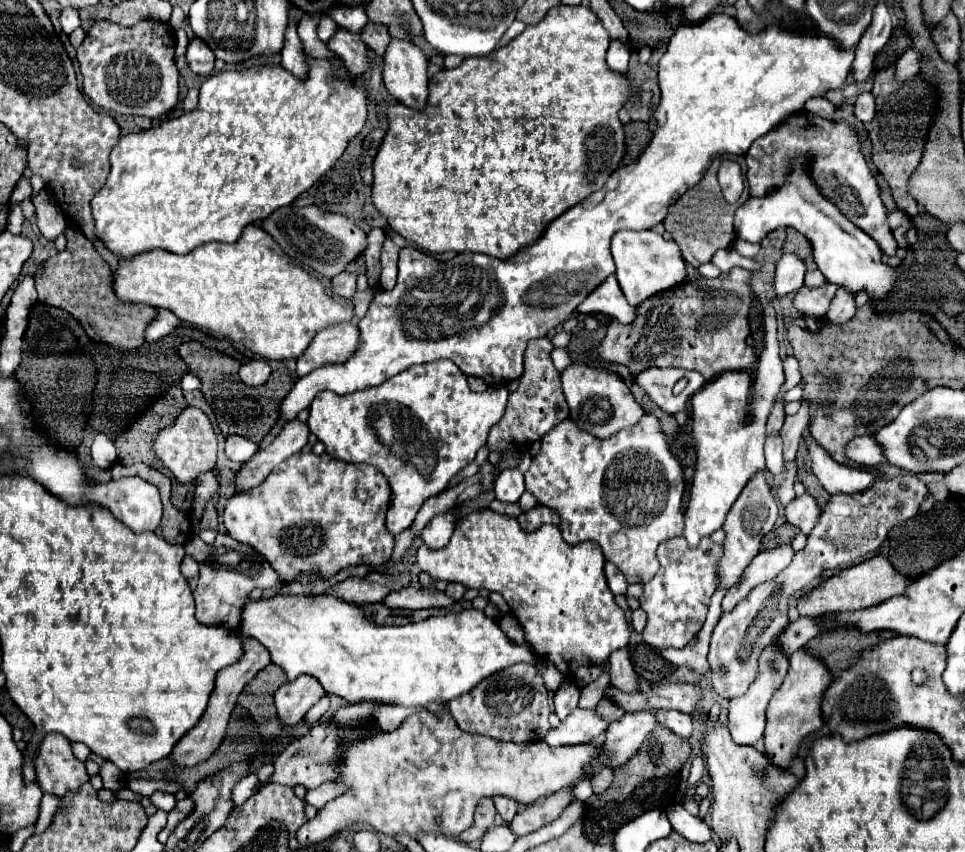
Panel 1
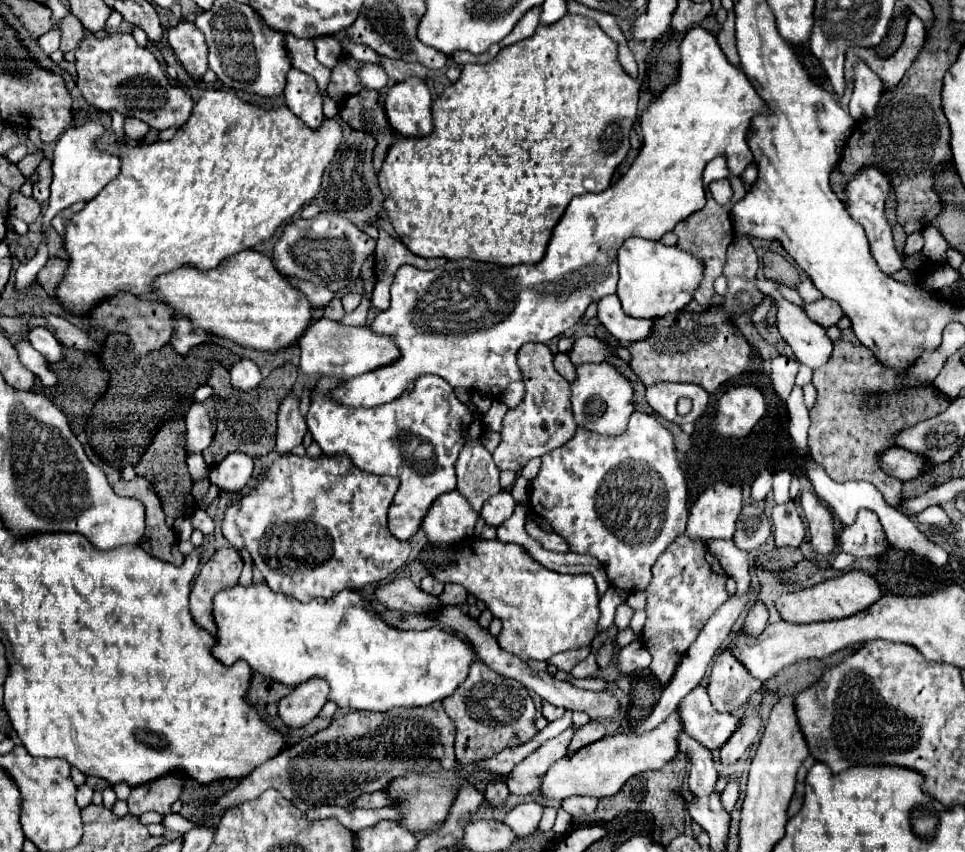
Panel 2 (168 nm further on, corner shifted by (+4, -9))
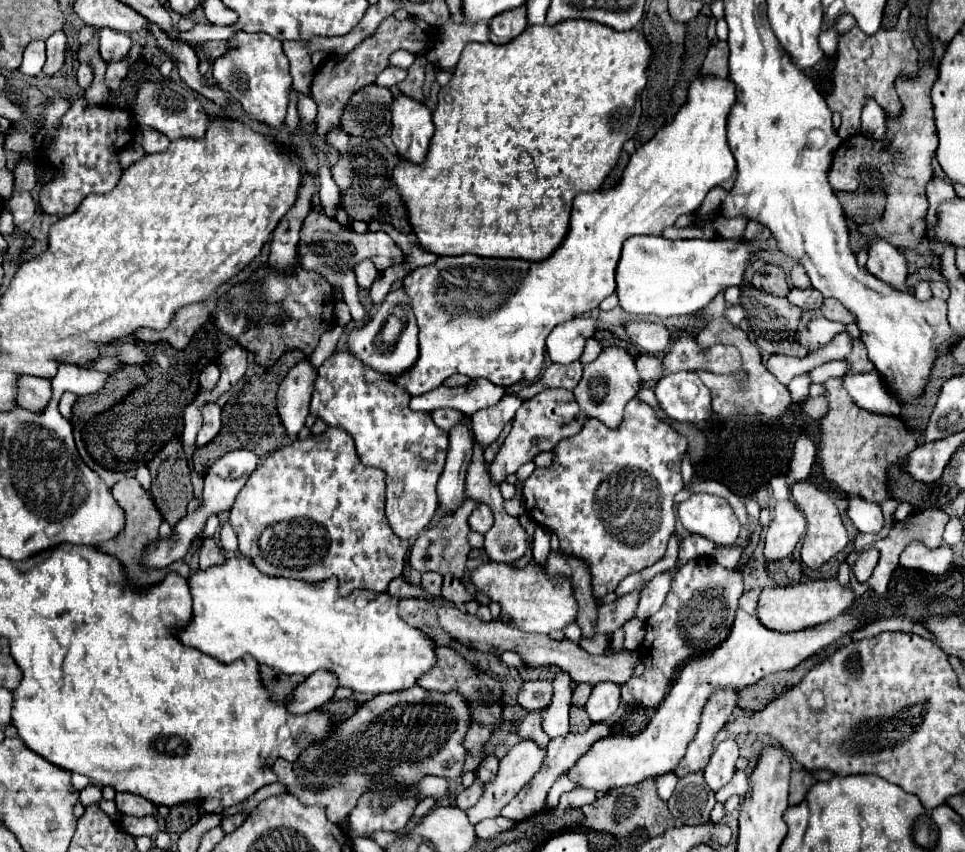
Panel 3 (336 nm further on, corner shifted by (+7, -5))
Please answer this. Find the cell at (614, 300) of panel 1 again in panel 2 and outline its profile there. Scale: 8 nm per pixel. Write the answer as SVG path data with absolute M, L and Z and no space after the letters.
M615 294L601 298L597 318L623 344L639 342L639 340L651 336L651 320L627 316Z

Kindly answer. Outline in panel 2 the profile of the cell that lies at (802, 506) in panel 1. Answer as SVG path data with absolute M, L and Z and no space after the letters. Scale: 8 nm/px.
M793 500L781 506L773 506L771 522L773 522L773 536L775 536L777 548L783 548L783 546L797 548L803 542L805 524Z

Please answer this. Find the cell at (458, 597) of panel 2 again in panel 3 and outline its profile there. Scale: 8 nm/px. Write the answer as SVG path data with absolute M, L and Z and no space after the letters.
M444 576L444 584L442 584L442 598L454 604L464 604L468 600L472 600L474 596L470 596L462 584L462 580L454 578L454 576Z

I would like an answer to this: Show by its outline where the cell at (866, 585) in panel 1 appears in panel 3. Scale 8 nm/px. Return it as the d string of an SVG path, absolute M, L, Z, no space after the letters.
M836 578L830 580L814 580L814 582L798 582L786 588L764 588L758 602L758 618L762 624L778 632L794 632L800 628L810 628L822 622L828 622L840 614L844 614L854 602L854 590L842 586Z

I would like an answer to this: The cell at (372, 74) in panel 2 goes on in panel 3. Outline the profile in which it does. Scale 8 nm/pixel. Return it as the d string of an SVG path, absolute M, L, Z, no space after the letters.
M386 68L382 70L378 76L376 76L376 84L378 86L386 86L386 88L392 88L396 86L398 82L402 82L406 78L406 70L400 70L400 68Z

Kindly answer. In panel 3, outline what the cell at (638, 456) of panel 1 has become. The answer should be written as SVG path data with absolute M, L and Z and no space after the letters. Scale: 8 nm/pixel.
M632 398L628 404L626 404L626 412L624 412L624 420L618 428L606 428L600 420L596 418L588 418L582 426L582 430L568 438L568 440L560 440L560 444L556 444L556 448L552 450L554 452L554 460L548 468L536 468L530 478L524 482L524 504L526 504L526 512L530 514L532 520L536 520L540 526L546 526L550 532L554 532L558 538L560 538L560 548L564 548L566 552L572 552L574 556L580 556L584 560L588 560L588 566L590 566L590 572L592 572L592 588L594 588L594 596L596 600L600 600L606 592L614 592L616 586L620 584L620 580L624 580L626 576L634 574L634 572L640 572L652 564L656 564L664 552L666 552L666 546L668 546L668 540L670 540L670 534L674 532L674 524L676 524L676 510L674 510L674 496L684 488L682 484L682 476L680 476L680 462L686 454L686 438L682 434L678 434L670 424L666 424L664 420L660 420L654 410L638 400L638 398Z

